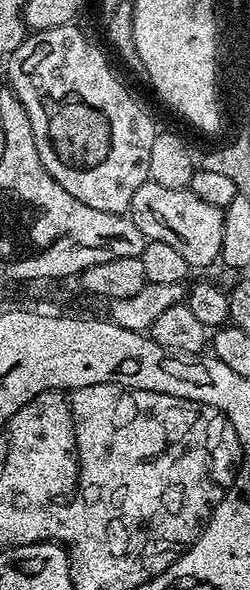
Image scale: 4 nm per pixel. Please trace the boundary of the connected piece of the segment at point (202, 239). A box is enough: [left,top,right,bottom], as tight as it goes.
[129,179,225,267]

